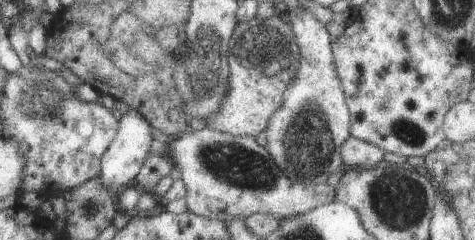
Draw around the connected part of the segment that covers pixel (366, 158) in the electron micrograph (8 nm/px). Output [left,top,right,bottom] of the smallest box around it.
[340,137,385,169]

